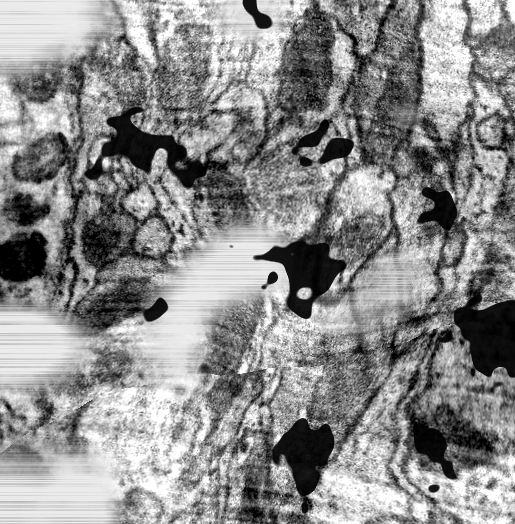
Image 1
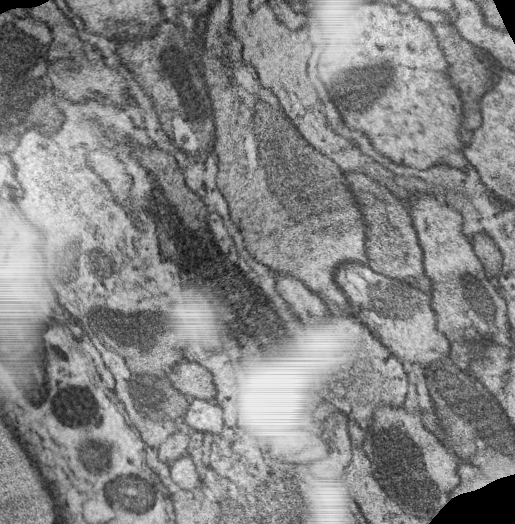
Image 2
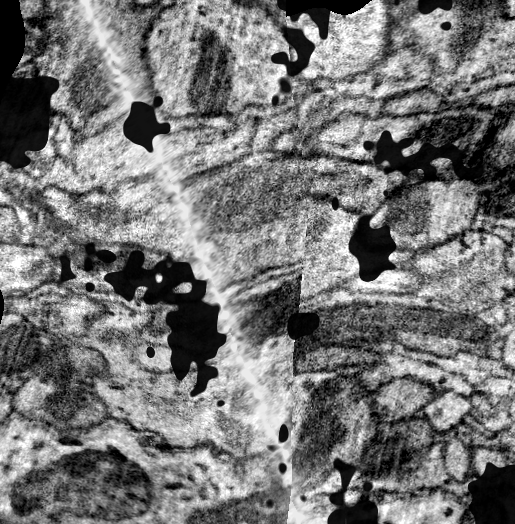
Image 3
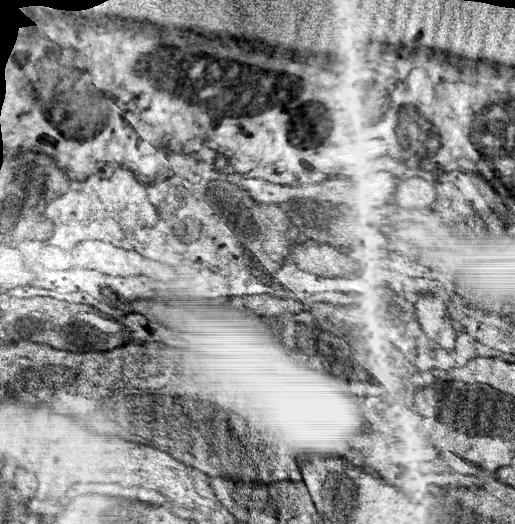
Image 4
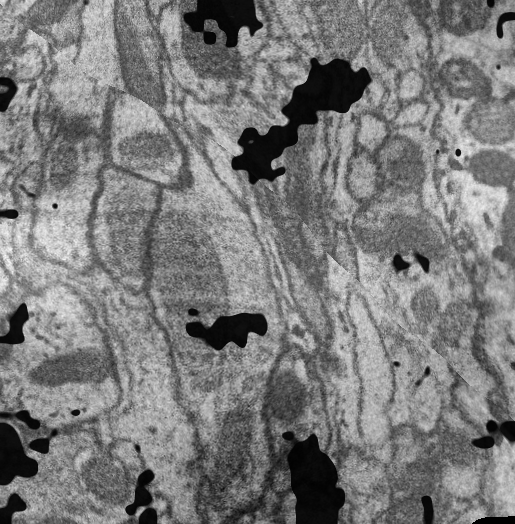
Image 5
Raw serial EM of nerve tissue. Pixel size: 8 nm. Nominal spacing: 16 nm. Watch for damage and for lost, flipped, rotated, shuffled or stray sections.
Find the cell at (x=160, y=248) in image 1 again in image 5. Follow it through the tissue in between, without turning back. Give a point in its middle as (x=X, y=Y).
(x=362, y=175)

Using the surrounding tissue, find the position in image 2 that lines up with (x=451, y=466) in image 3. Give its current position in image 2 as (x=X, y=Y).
(x=166, y=444)

